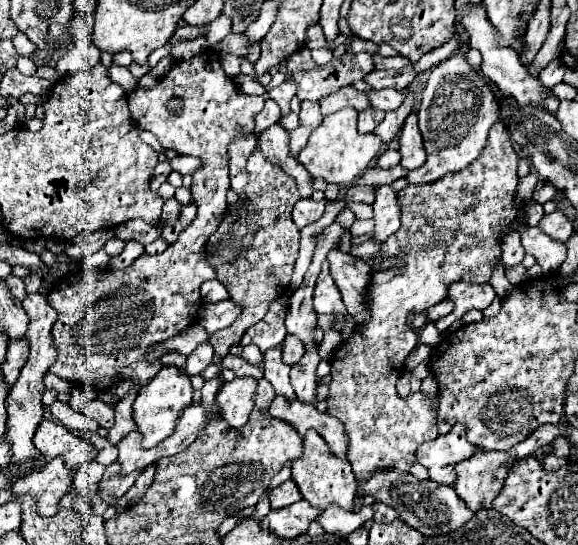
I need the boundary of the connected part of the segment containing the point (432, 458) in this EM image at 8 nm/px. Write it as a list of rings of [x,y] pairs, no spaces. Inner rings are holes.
[[[454,425],[446,435],[438,435],[436,439],[420,445],[416,461],[428,469],[430,481],[452,485],[456,479],[452,467],[474,451],[476,447],[466,441],[466,427]]]

